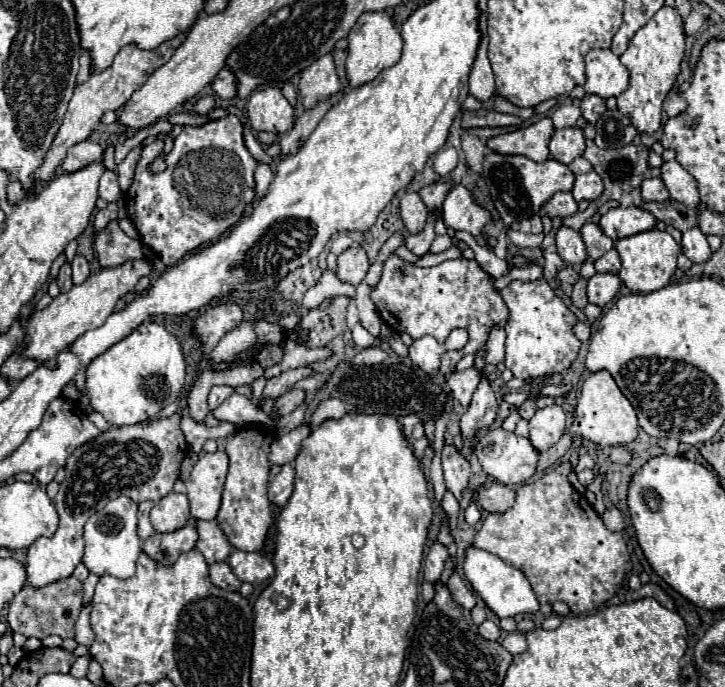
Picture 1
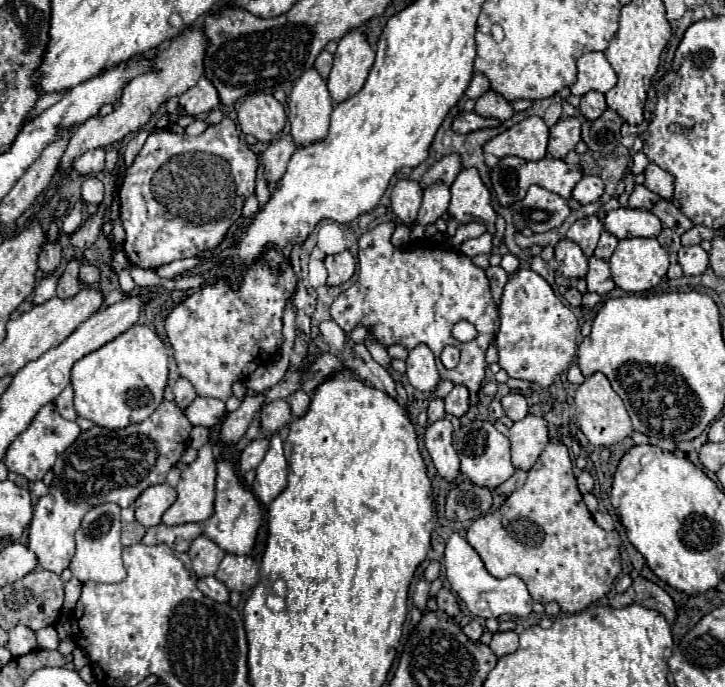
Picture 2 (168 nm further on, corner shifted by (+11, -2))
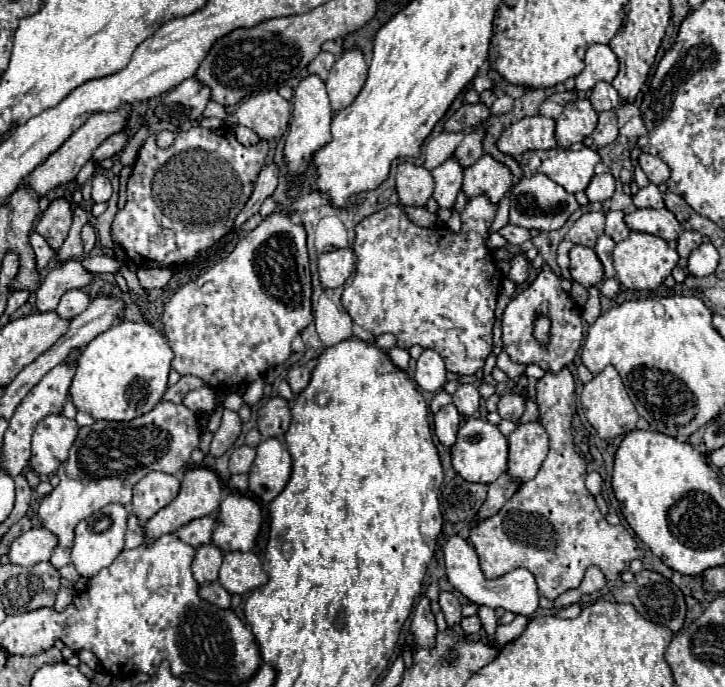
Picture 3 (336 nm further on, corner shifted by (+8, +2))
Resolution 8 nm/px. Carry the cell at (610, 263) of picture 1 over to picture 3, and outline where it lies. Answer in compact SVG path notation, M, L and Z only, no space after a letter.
M609 212L607 214L607 224L605 224L605 234L611 236L615 242L621 242L623 238L629 236L629 228L623 222L623 212Z

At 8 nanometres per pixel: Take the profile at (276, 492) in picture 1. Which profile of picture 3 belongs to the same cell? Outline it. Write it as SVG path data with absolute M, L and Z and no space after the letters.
M267 438L257 446L257 458L249 470L249 490L269 504L291 478L291 456L277 438Z

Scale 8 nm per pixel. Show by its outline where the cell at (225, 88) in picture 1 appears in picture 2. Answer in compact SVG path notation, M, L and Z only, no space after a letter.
M200 78L196 82L196 86L188 88L182 96L174 96L170 98L164 108L170 116L180 116L180 114L206 114L214 108L220 106L220 98L218 92L212 88L212 82L208 78Z

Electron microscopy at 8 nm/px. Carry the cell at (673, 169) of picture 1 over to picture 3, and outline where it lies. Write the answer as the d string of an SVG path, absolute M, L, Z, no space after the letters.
M641 154L639 156L639 166L643 168L643 172L647 174L647 178L649 178L649 182L653 182L653 184L665 184L667 180L669 180L669 168L667 168L667 164L661 160L661 158L657 158L657 156L651 156L651 154Z

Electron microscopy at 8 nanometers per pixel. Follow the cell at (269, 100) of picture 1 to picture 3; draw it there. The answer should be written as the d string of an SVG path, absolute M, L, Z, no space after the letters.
M275 90L256 92L239 104L235 114L228 114L224 123L231 127L236 124L247 126L263 140L283 136L291 118L291 106Z

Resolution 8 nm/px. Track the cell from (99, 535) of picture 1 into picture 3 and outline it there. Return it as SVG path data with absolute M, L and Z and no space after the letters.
M107 504L77 524L71 562L83 578L91 578L99 574L103 568L109 568L111 562L123 552L125 524L127 524L127 510L121 504Z

